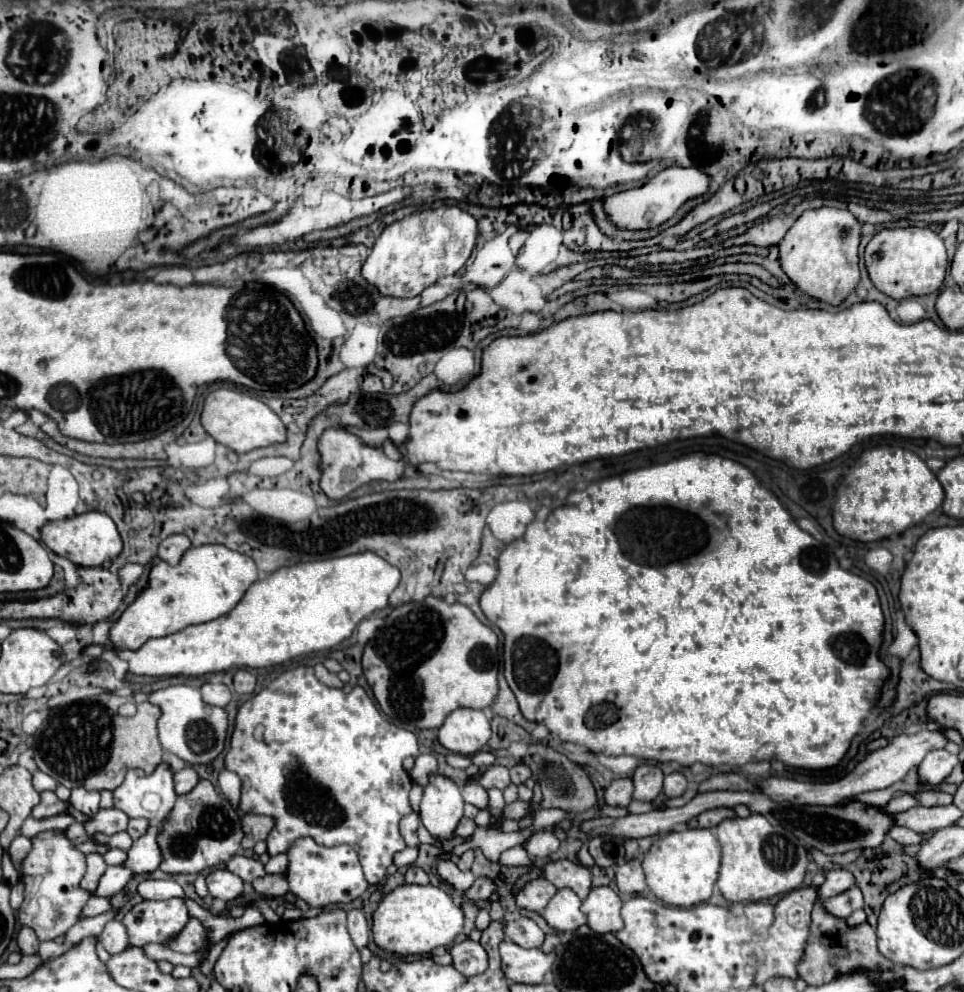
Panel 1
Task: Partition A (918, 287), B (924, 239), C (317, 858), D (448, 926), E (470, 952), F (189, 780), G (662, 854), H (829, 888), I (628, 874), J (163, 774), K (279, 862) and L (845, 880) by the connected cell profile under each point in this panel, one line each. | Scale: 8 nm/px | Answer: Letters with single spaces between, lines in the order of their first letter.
A B
C
D
E
F
G
H L
I
J
K

